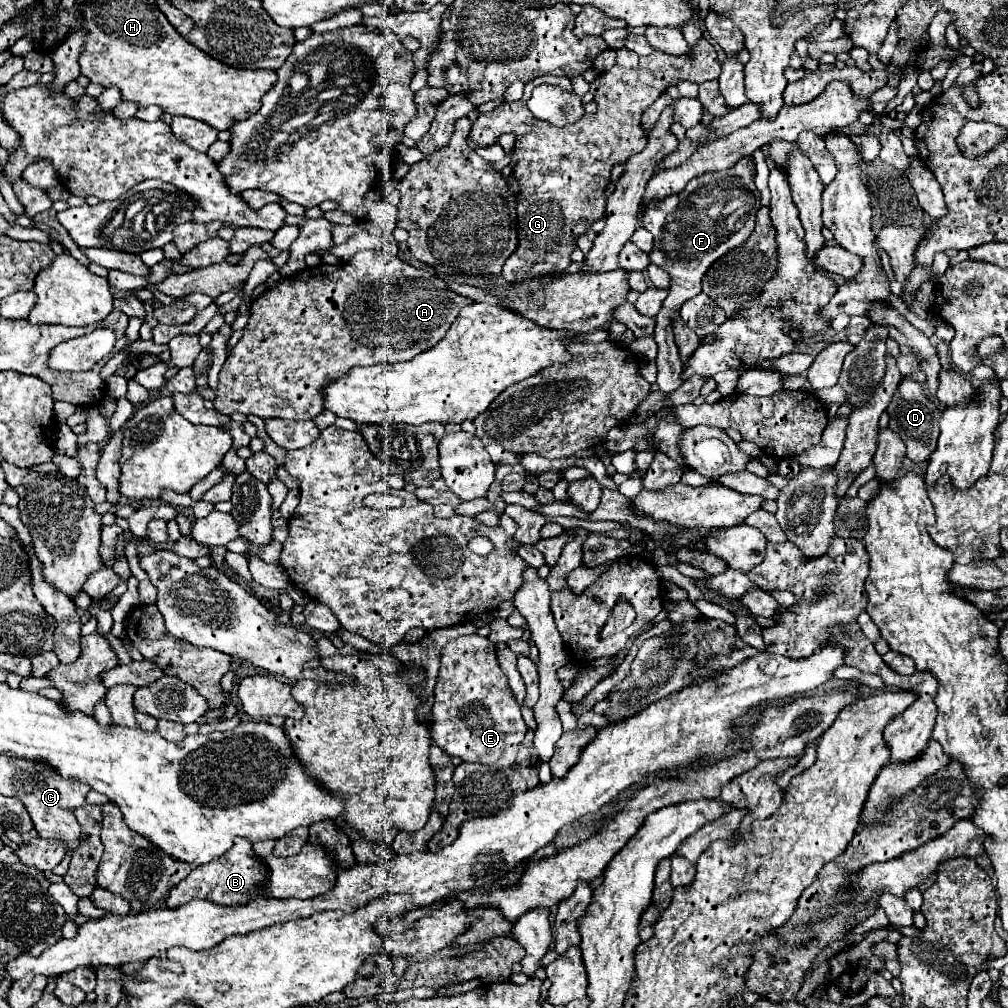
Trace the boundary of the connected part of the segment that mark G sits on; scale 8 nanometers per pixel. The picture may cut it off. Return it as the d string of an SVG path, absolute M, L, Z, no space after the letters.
M699 38L693 52L691 54L683 54L683 56L673 56L673 54L665 54L665 52L651 52L649 56L640 57L639 66L636 70L628 73L627 70L619 68L616 65L611 69L601 72L593 82L593 100L597 104L597 112L593 114L583 114L581 120L577 120L575 124L563 126L563 128L555 128L549 122L543 122L539 118L535 118L531 114L531 110L527 108L527 100L531 98L531 90L535 86L541 84L554 84L569 90L571 82L567 77L558 76L540 76L525 84L525 94L521 100L517 102L509 102L503 104L491 112L483 112L479 114L479 118L473 122L471 132L469 132L469 140L475 142L477 146L485 148L491 144L497 144L501 134L515 134L515 152L511 158L511 168L513 168L513 178L519 184L519 194L515 198L517 206L517 250L507 258L505 266L503 266L503 276L507 282L517 282L523 278L533 278L533 276L543 276L543 274L551 274L551 272L561 272L571 264L571 252L577 248L575 242L577 238L587 232L591 228L591 224L599 218L605 216L605 186L611 178L611 168L615 162L625 162L629 156L635 156L637 152L641 152L647 144L647 138L641 130L641 114L667 90L667 86L675 84L677 80L691 80L691 82L705 82L705 80L713 80L721 74L721 64L717 60L717 52L715 46L707 40L707 38Z

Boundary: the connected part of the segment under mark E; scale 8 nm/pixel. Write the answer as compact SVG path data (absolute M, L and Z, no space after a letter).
M479 634L459 636L443 648L431 714L433 742L449 756L459 756L463 762L507 768L515 762L517 746L527 732L513 690L507 680L503 680L493 642Z

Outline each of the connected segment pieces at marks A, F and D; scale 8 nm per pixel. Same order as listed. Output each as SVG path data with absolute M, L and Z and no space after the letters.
M361 250L355 254L355 258L351 262L339 262L335 266L319 264L315 268L305 268L305 270L297 272L295 276L285 278L275 288L269 288L261 298L251 302L251 320L245 326L245 334L235 344L235 348L231 350L231 356L227 358L227 362L223 364L223 368L219 372L219 390L217 390L217 398L215 398L215 410L221 414L227 414L227 416L231 416L233 412L241 412L241 414L255 414L259 418L313 420L317 414L323 412L323 402L325 402L323 388L327 388L331 382L345 376L355 366L373 366L373 364L383 364L383 362L405 362L405 360L411 360L413 356L433 348L447 334L447 330L453 324L453 320L457 318L459 310L469 302L471 302L469 298L451 292L431 272L427 272L423 268L413 268L411 264L399 260L397 256L391 256L385 250Z
M751 156L741 158L733 168L725 170L725 172L705 172L701 176L695 176L693 180L689 180L689 184L679 192L679 194L671 194L665 200L659 202L647 202L643 216L641 216L641 226L645 230L649 230L653 234L653 250L649 254L651 264L663 268L669 276L671 276L671 286L669 286L669 296L665 298L661 312L657 314L657 332L655 332L655 342L659 346L657 352L657 386L659 392L663 392L665 396L669 396L671 392L675 392L683 380L681 380L681 360L679 360L679 352L673 340L673 314L693 296L697 296L701 292L701 280L705 276L705 272L711 268L711 264L715 264L723 254L727 254L729 250L745 244L745 240L751 236L753 228L755 228L755 216L757 210L761 208L761 194L755 188L755 162Z
M903 378L901 384L899 384L899 390L897 394L893 396L891 404L887 406L887 412L891 416L889 420L889 428L893 428L905 442L907 446L907 458L911 462L927 462L931 452L935 450L937 446L937 436L939 436L939 428L937 428L937 422L939 422L939 408L933 404L933 400L927 398L925 390L921 384L909 380L909 378Z

